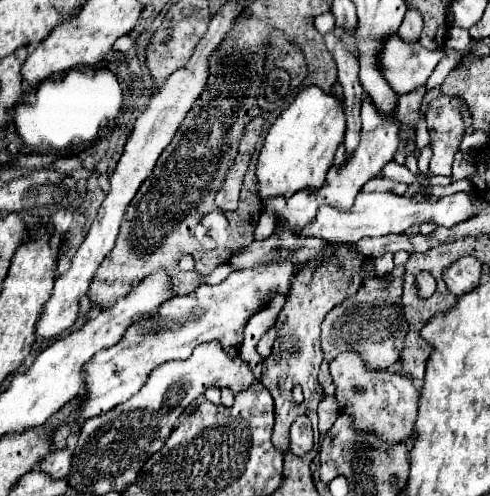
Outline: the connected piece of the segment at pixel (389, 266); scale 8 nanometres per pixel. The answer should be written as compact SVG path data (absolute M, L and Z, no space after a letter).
M383 253L373 259L373 269L379 277L387 277L393 271L393 253Z

